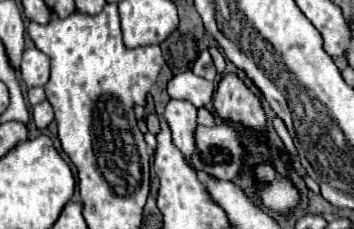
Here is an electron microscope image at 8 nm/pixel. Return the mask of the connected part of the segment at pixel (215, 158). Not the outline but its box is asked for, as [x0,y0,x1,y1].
[192,125,244,179]

